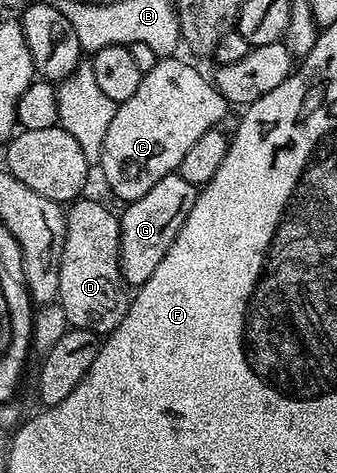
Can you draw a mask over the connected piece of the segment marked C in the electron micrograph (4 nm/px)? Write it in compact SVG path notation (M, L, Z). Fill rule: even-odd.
M181 56L174 57L158 57L155 68L144 71L142 83L136 90L135 94L131 96L126 102L120 103L115 112L115 116L111 118L111 128L107 130L107 140L103 142L103 152L101 153L101 160L99 163L99 169L101 174L105 177L105 182L109 185L109 190L117 198L122 198L122 203L128 204L139 200L139 196L147 196L147 192L151 192L151 188L155 188L155 184L159 184L159 180L163 180L163 176L172 174L177 171L179 164L183 160L183 156L187 156L187 152L190 148L196 144L196 142L202 138L209 130L216 130L222 125L221 121L225 118L225 113L231 110L230 103L226 102L217 90L216 85L212 81L209 82L192 66L189 62L184 62Z

